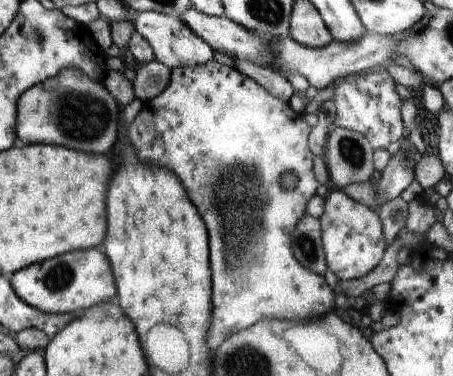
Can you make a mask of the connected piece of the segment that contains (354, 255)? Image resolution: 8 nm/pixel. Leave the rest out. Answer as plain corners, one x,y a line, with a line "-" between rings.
341,189
333,190
325,200
324,213
319,217
326,263
339,281
353,281
369,274
386,251
385,236
379,214
355,202

